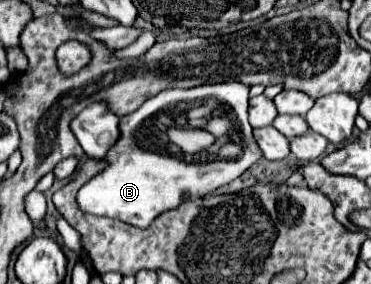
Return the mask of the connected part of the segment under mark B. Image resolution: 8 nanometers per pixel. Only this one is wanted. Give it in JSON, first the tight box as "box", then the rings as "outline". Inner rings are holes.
{"box":[77,82,263,228],"outline":[[[221,82],[221,84],[205,84],[205,86],[195,86],[189,90],[179,90],[179,88],[169,88],[153,96],[151,100],[145,100],[141,108],[135,112],[127,114],[121,118],[121,128],[123,136],[119,138],[119,144],[111,148],[111,154],[107,154],[109,166],[93,176],[77,194],[79,208],[87,214],[95,216],[107,216],[107,218],[117,218],[125,224],[137,226],[137,228],[147,228],[161,212],[177,208],[185,200],[195,200],[203,198],[205,194],[233,182],[239,178],[245,170],[249,170],[263,154],[255,142],[253,128],[248,120],[249,109],[249,86],[239,84],[239,82]],[[205,98],[217,98],[219,102],[227,104],[236,120],[240,124],[242,134],[242,152],[237,160],[215,160],[215,162],[205,162],[205,164],[187,164],[179,158],[173,156],[163,156],[159,152],[149,150],[149,130],[147,126],[153,126],[153,116],[159,114],[161,110],[175,106],[179,102],[191,102],[191,100],[205,100]]]}

